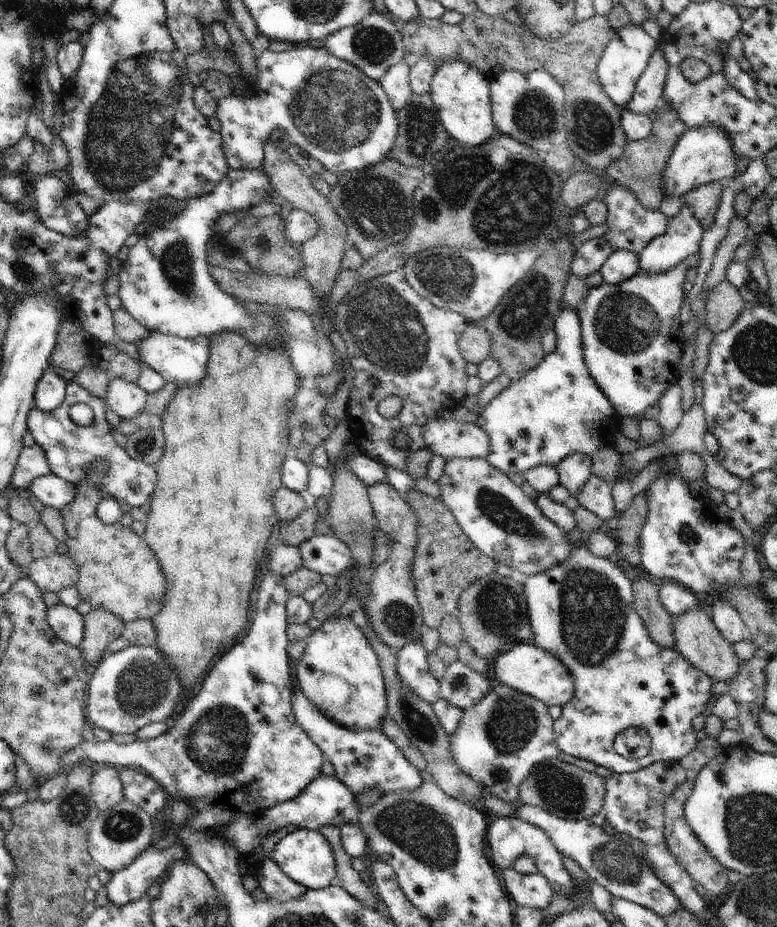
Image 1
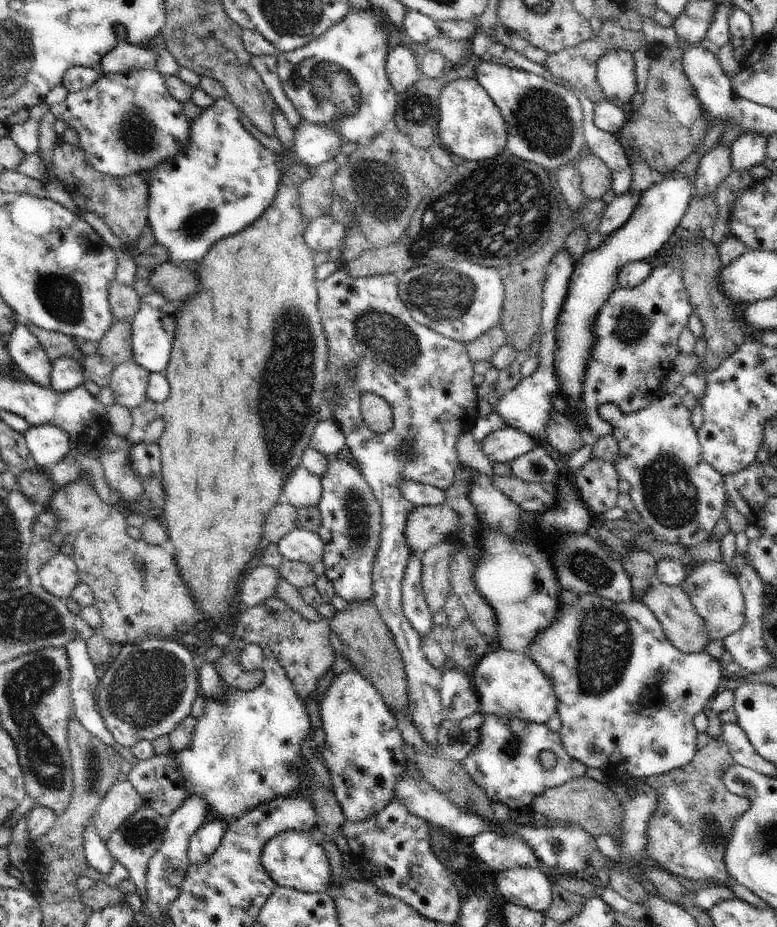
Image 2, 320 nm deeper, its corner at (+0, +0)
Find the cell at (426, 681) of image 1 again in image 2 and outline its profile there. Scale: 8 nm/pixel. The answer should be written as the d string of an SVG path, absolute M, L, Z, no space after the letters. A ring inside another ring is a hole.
M410 555L402 582L401 601L403 613L410 624L422 635L431 633L434 622L421 585L422 556Z

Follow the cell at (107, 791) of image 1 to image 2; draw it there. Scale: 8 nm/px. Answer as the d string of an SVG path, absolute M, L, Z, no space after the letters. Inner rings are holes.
M127 778L116 781L99 804L93 819L102 842L106 844L113 832L143 806L143 798Z

